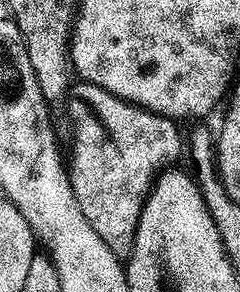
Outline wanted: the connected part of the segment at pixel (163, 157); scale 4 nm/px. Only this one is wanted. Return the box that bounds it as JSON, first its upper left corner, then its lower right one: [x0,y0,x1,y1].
[69,81,185,260]

